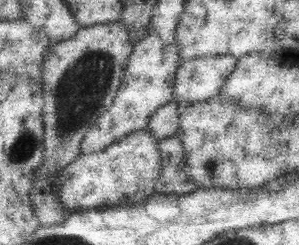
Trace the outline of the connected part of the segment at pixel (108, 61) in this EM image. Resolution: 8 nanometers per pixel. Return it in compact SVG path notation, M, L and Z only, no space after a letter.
M119 20L107 23L107 25L95 24L81 27L68 40L55 45L55 47L49 47L51 49L49 55L45 53L47 61L43 65L41 79L43 97L45 97L45 113L43 113L43 119L45 119L45 127L43 127L45 130L44 155L43 163L37 171L35 183L31 189L31 194L33 194L31 204L33 204L33 212L40 225L45 227L57 225L73 214L73 211L65 208L57 198L57 179L63 175L63 169L82 154L80 146L85 134L113 104L113 100L121 88L125 67L127 67L133 47L134 44L129 40L125 24Z

